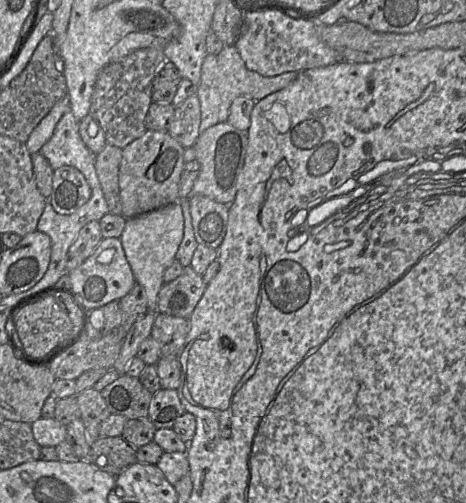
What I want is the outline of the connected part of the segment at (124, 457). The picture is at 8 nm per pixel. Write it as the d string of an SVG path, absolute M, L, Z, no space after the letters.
M122 436L99 437L91 443L90 462L99 469L117 476L138 462L137 448Z

